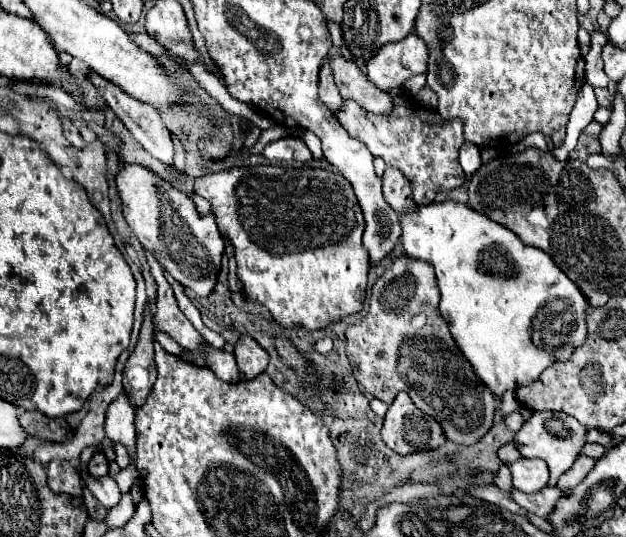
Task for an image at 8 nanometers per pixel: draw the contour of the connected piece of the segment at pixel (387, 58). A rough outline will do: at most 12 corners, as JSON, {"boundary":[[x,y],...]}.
{"boundary":[[413,31],[367,61],[383,91],[427,71],[427,45]]}

